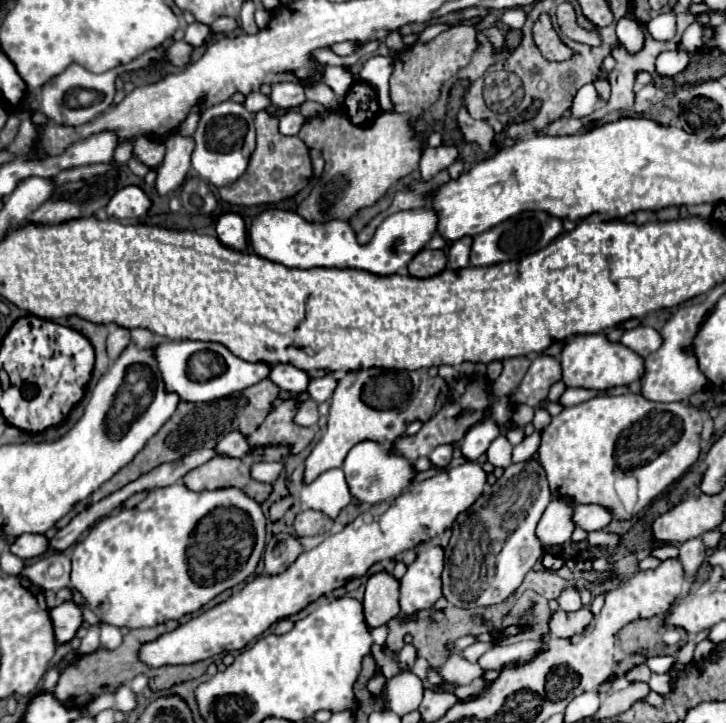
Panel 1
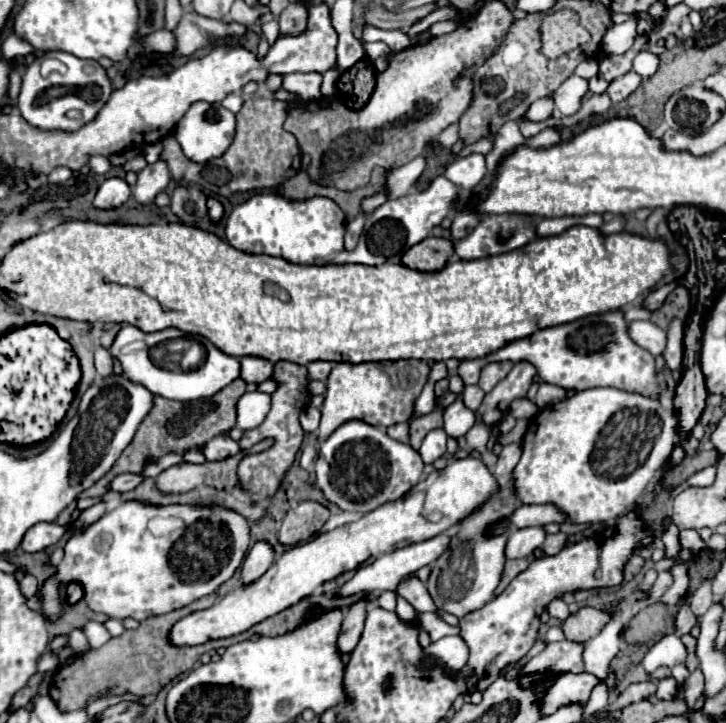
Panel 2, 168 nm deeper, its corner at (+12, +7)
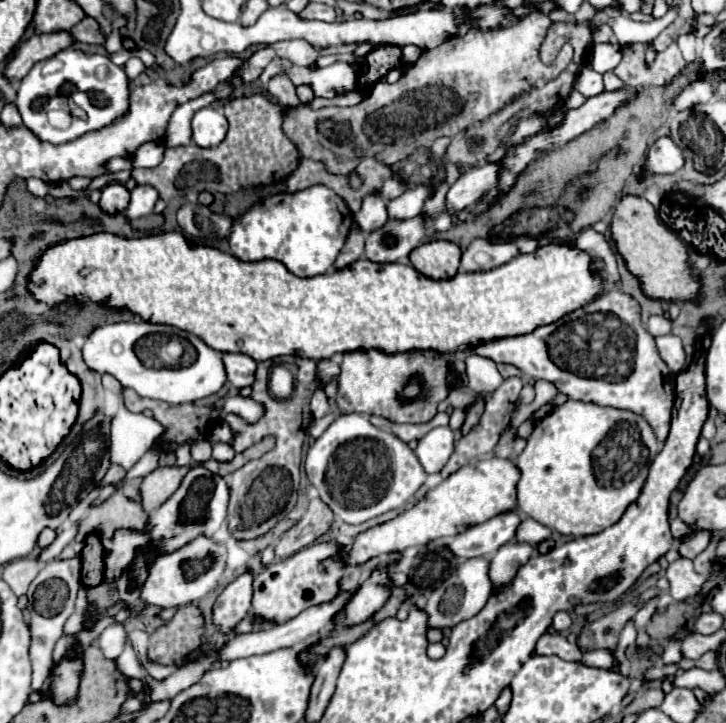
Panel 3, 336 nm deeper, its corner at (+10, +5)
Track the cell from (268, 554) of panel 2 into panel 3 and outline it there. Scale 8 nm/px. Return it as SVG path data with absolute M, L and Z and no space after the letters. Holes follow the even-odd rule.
M244 573L234 583L230 583L216 599L212 607L212 623L218 631L230 637L236 625L248 615L252 597L252 575Z

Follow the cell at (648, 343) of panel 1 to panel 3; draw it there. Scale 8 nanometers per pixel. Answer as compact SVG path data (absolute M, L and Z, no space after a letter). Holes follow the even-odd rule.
M664 335L664 337L656 337L656 345L660 351L660 357L664 359L664 363L668 365L668 369L678 375L686 369L686 353L682 347L682 341L676 335Z

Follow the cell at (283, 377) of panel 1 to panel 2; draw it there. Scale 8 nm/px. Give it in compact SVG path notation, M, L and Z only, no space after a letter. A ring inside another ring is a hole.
M240 357L242 373L240 377L246 383L262 383L274 375L274 363L262 357Z

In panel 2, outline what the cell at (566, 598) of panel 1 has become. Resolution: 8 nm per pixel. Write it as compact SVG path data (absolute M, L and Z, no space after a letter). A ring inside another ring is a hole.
M556 597L554 601L550 601L550 605L548 605L548 613L552 615L552 617L556 617L556 619L566 619L568 615L570 615L570 611L568 611L568 605L562 601L562 597Z

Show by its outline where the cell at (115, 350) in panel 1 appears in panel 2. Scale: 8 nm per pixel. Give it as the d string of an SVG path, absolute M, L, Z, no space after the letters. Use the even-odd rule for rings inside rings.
M98 347L94 353L94 363L96 363L96 371L100 373L100 377L112 375L112 355L108 349Z

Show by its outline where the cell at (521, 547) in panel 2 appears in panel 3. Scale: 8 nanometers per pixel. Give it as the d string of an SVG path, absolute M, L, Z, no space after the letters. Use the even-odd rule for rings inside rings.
M508 541L506 545L502 545L502 549L498 549L498 553L494 553L494 557L490 561L490 569L488 569L488 577L494 585L494 589L508 585L514 579L518 567L522 567L530 559L532 551L534 551L534 547L530 547L526 543Z

